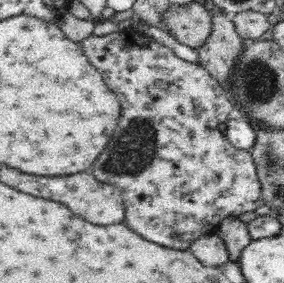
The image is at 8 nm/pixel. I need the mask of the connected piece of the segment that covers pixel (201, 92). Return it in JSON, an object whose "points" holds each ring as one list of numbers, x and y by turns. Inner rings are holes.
{"points":[[133,28,103,36,92,34,81,40,80,45,90,64,102,74,106,86,118,94,122,108,120,124,114,130,114,144,110,140,92,170,96,180,120,188,126,224,134,224,130,226,134,232,150,242,186,250,197,238,216,232,226,217,238,217,263,204,251,151,236,148,218,127,235,114,235,103,199,62,178,58,171,48,163,48,155,38],[174,236,180,244,170,244]]}

